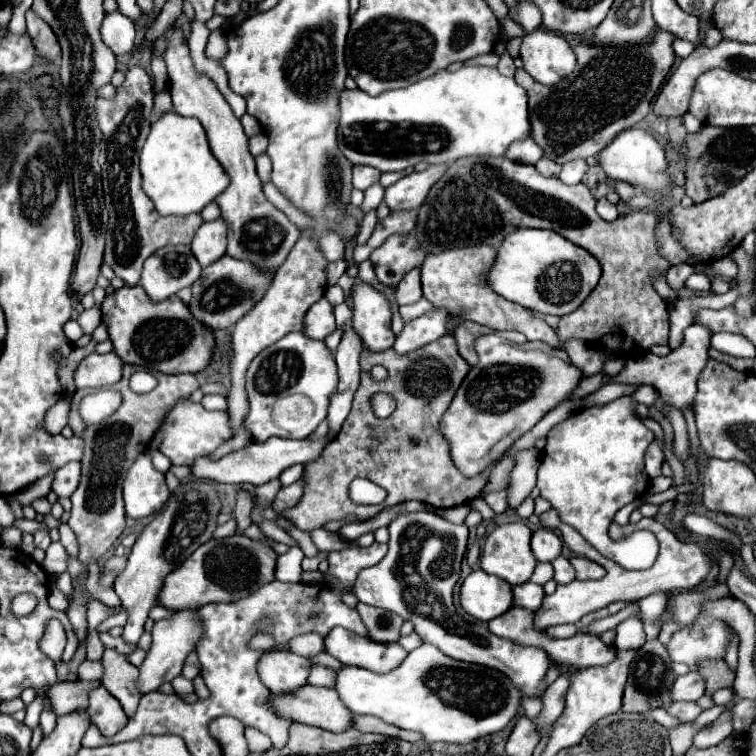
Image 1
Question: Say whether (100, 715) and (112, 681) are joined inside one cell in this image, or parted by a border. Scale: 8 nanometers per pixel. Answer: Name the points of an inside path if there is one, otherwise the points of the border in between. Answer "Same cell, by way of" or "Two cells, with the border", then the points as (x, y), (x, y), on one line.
Two cells, with the border (100, 686), (103, 686), (120, 703), (120, 706), (123, 707), (123, 711), (125, 711), (125, 713), (128, 715), (128, 718)

